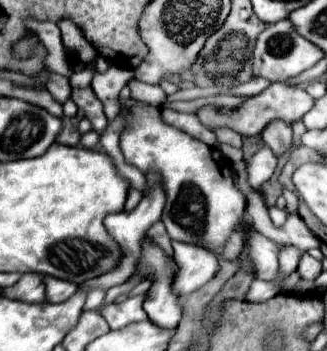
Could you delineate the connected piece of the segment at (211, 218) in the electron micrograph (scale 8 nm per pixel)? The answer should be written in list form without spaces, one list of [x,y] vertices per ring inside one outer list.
[[[123,107],[129,115],[129,127],[121,135],[121,149],[127,163],[141,171],[157,171],[167,191],[167,205],[161,221],[173,241],[185,241],[203,245],[211,251],[219,251],[239,219],[245,213],[245,197],[233,185],[229,173],[231,163],[215,149],[195,137],[163,123],[157,107]]]

